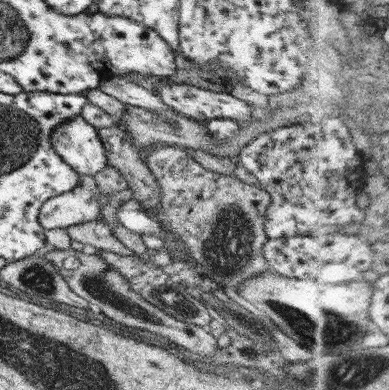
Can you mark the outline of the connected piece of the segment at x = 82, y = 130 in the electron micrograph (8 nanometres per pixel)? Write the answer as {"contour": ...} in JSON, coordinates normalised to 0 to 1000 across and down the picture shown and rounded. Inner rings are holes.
{"contour":[[[206,295],[172,305],[131,341],[139,387],[203,449],[249,446],[275,423],[275,403],[249,328]]]}

